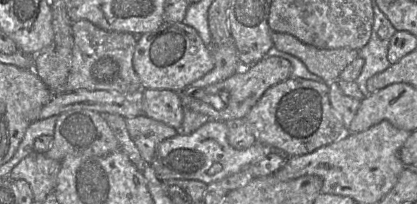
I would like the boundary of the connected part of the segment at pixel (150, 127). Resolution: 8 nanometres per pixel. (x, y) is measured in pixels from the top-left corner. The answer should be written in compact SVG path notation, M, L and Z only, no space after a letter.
M145 114L125 118L128 132L142 158L151 163L158 145L178 134L178 130Z

